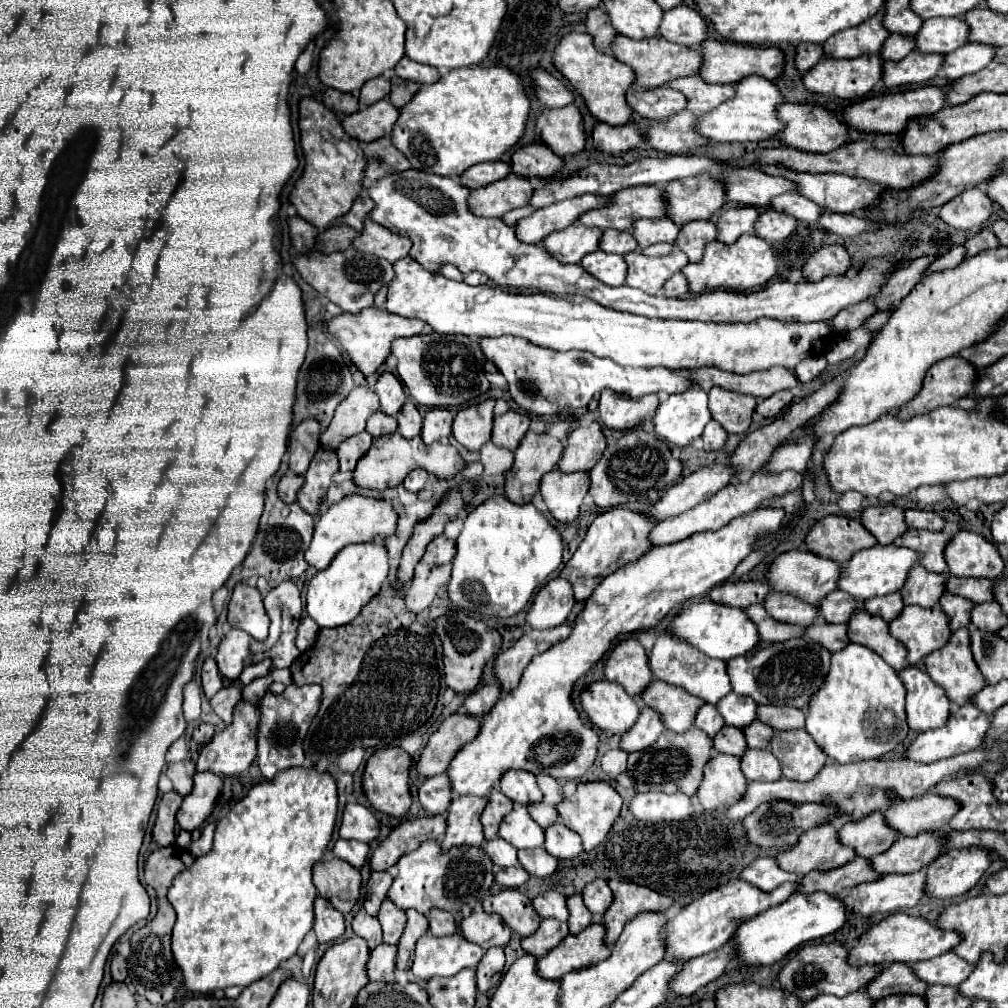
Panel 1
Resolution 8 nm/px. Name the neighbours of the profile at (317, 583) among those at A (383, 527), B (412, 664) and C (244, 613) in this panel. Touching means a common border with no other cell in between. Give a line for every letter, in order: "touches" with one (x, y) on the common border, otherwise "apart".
A: touches (342, 549)
B: touches (357, 614)
C: apart

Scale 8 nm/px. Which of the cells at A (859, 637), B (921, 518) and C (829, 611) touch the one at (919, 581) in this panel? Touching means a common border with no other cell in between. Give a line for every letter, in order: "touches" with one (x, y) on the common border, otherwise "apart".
A: apart
B: apart
C: apart

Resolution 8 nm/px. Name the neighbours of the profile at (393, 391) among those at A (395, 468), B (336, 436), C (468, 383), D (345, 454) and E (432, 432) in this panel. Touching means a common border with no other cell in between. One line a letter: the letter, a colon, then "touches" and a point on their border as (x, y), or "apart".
A: apart
B: touches (378, 397)
C: touches (402, 384)
D: apart
E: apart

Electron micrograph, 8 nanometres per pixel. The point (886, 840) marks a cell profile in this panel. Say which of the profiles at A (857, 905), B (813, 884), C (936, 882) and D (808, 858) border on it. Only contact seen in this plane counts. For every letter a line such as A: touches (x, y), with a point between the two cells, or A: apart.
A: apart
B: touches (863, 856)
C: apart
D: touches (844, 844)

